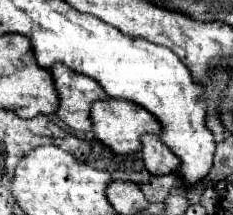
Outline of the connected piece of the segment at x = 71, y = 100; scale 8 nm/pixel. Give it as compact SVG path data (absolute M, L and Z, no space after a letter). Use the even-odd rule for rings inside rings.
M63 64L51 66L51 74L55 80L55 88L61 100L57 116L73 130L89 134L93 130L91 122L91 104L97 100L109 98L99 82L67 70Z

